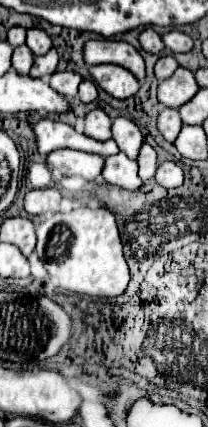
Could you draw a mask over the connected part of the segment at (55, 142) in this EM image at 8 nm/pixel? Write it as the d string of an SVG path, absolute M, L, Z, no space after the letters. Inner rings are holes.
M44 118L34 124L34 134L36 134L36 146L40 150L40 156L48 156L50 152L58 148L74 148L82 152L92 152L100 156L112 156L118 152L118 146L114 140L98 142L94 138L88 138L82 132L76 132L70 124L60 122L60 120L50 120Z

